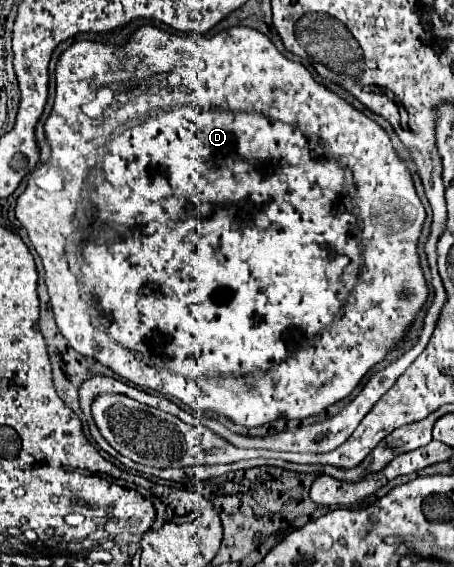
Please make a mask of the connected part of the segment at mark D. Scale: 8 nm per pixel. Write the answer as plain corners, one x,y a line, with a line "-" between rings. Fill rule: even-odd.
140,25
130,35
130,41
126,41
124,45
108,45
100,41
78,41
70,45
56,63
56,99
54,99
52,113
48,121
44,123
44,133
50,143
52,155
38,169
38,173
30,173
28,187
18,197
16,219
28,231
28,237
42,259
42,265
46,271
44,281
46,281
46,289
50,295
50,305
52,305
52,313
54,313
58,329
80,355
100,361
102,365
110,367
116,375
120,375
122,379
138,387
176,397
184,405
192,407
196,413
214,411
242,427
260,427
280,417
306,419
306,417
318,415
326,411
330,405
334,405
336,401
346,399
358,387
362,377
376,363
384,361
384,357
408,337
412,323
416,321
420,309
424,307
428,299
430,291
428,291
428,285
420,267
418,249
416,249
420,233
422,233
422,225
426,219
426,211
424,211
422,201
416,195
412,175
408,167
404,165
404,161
396,155
396,149
392,147
388,133
376,121
372,121
362,111
346,103
340,95
332,93
322,83
316,83
310,71
302,63
286,59
264,33
252,27
236,25
236,27
216,33
214,37
202,37
198,33
168,33
152,25
-
90,101
104,101
109,106
104,107
104,111
98,117
88,117
82,113
82,103
90,103
-
228,109
248,111
248,113
230,113
-
306,135
320,137
324,141
326,151
334,155
340,161
340,165
338,161
334,161
334,157
326,157
326,153
318,149
318,141
314,141
314,137
306,137
-
358,217
362,221
362,233
360,233
362,247
358,245
-
350,289
354,289
352,301
350,301
-
90,307
92,307
94,327
102,329
104,333
92,327
-
136,353
140,355
148,353
158,365
166,369
150,367
142,363
142,359

